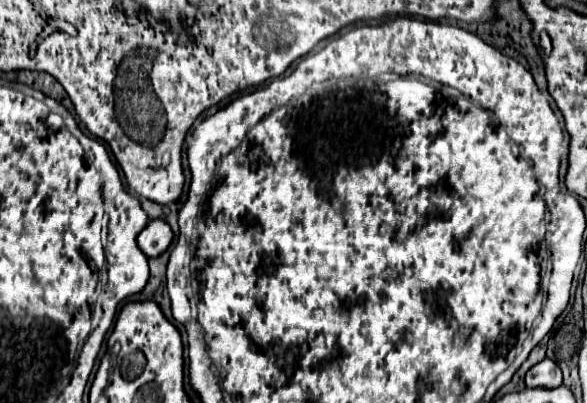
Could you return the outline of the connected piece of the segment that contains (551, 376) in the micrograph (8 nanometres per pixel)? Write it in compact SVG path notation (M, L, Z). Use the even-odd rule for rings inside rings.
M544 359L526 373L526 387L560 387L562 371L552 359Z

